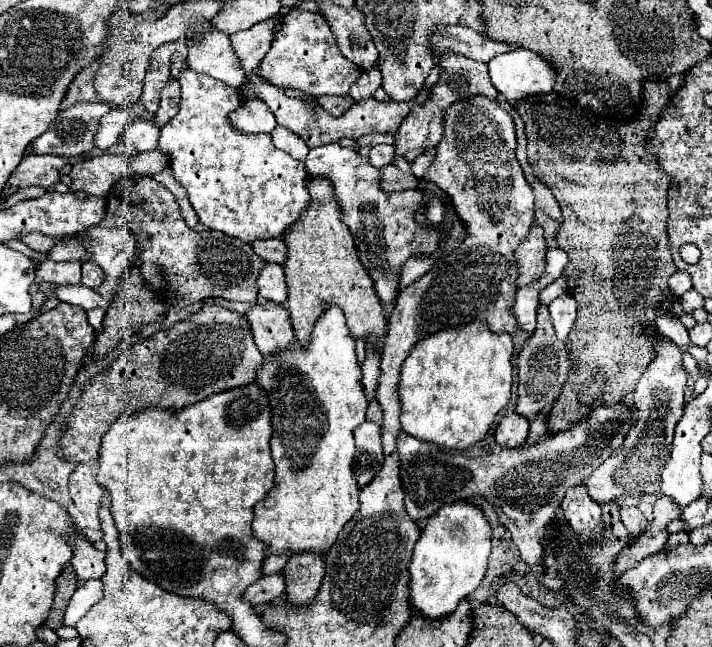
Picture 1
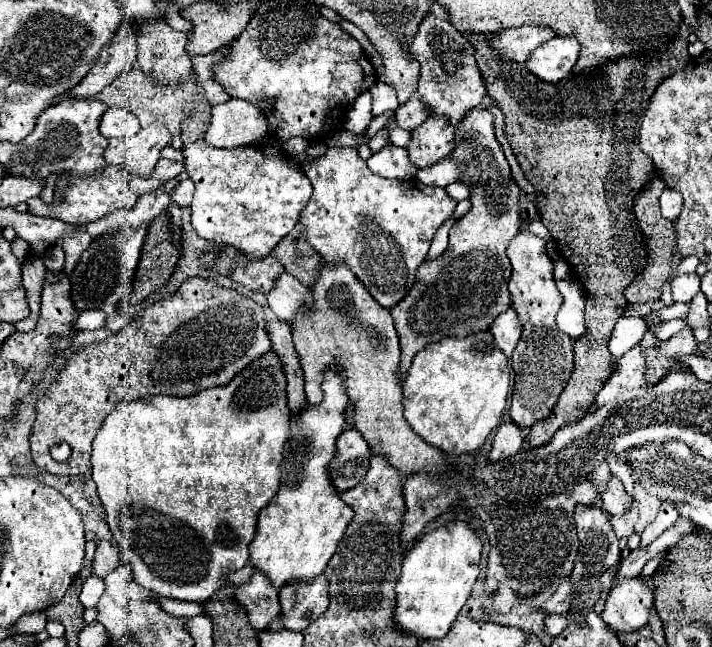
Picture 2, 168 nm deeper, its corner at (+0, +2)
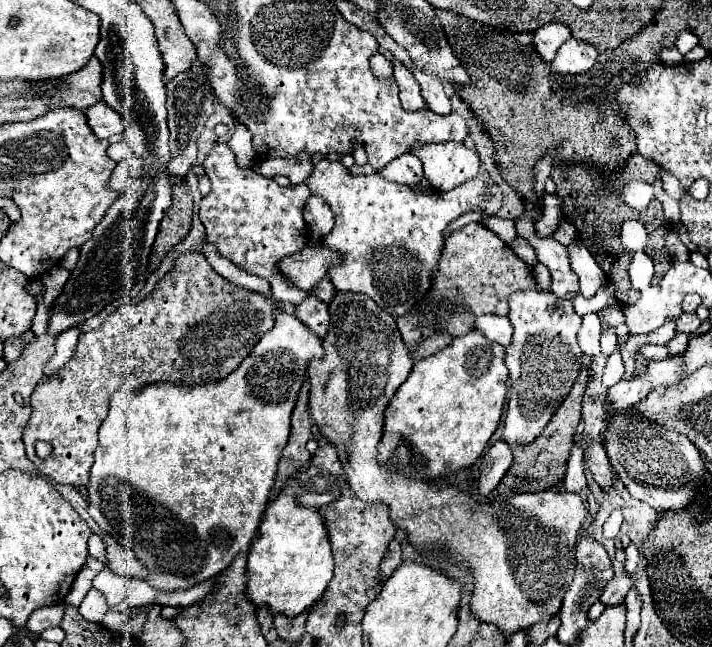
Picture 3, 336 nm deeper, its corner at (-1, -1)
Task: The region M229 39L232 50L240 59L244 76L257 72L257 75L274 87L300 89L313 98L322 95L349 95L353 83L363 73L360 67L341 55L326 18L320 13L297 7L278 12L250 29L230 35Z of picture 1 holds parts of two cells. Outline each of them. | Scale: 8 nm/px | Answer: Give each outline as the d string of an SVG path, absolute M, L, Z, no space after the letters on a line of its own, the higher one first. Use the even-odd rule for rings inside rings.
M297 7L282 12L275 30L275 40L257 69L257 75L274 87L300 89L313 98L322 95L349 95L350 88L361 73L363 70L360 67L341 55L326 18L320 13Z
M282 12L260 23L256 23L250 29L238 31L229 36L232 50L240 59L241 71L244 76L257 72L261 59L268 54L268 50L275 40L275 30L281 20Z

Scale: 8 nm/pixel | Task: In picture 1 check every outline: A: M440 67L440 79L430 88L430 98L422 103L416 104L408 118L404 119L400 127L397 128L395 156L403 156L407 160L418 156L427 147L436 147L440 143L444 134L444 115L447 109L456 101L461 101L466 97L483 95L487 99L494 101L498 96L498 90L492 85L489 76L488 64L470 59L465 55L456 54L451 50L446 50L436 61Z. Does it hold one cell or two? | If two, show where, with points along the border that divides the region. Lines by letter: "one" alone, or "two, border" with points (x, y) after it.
A: one

